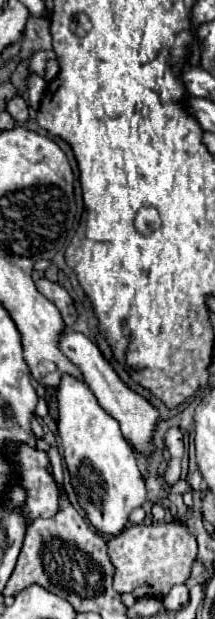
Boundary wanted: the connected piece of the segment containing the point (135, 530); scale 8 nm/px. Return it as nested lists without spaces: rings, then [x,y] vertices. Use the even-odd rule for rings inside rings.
[[[174,520],[166,524],[136,524],[126,528],[122,536],[108,540],[108,556],[114,566],[112,586],[116,592],[130,592],[134,598],[164,598],[172,586],[186,584],[196,560],[196,536],[186,524]]]

